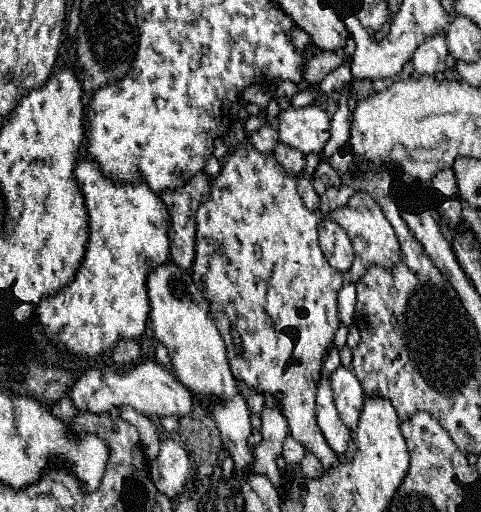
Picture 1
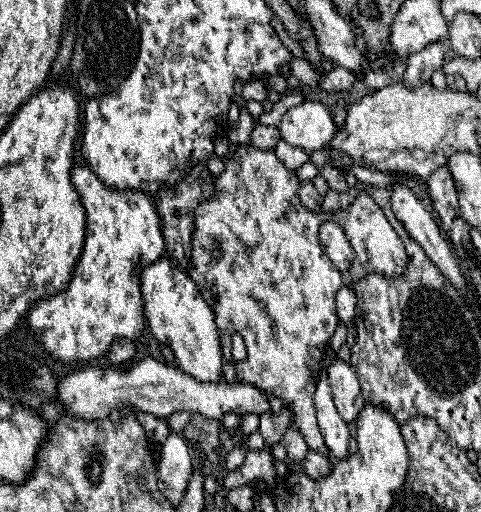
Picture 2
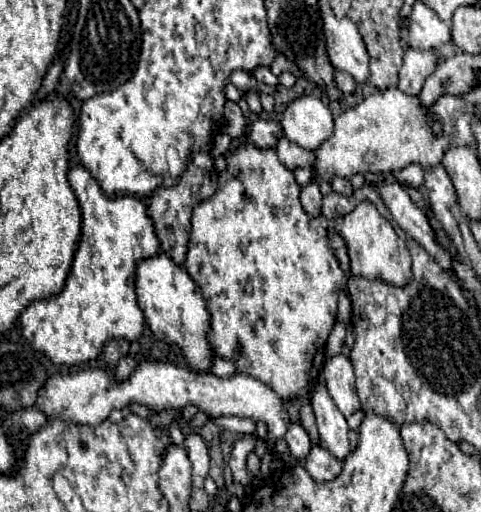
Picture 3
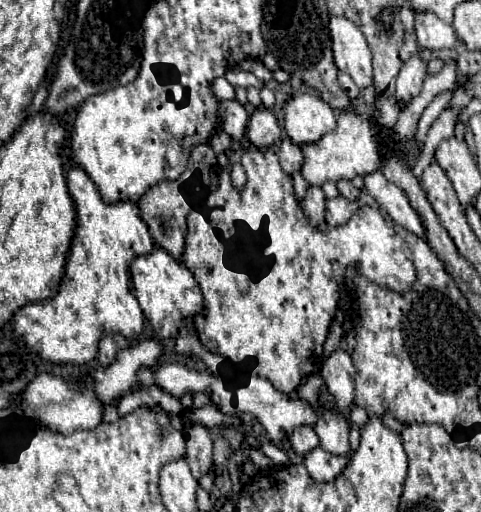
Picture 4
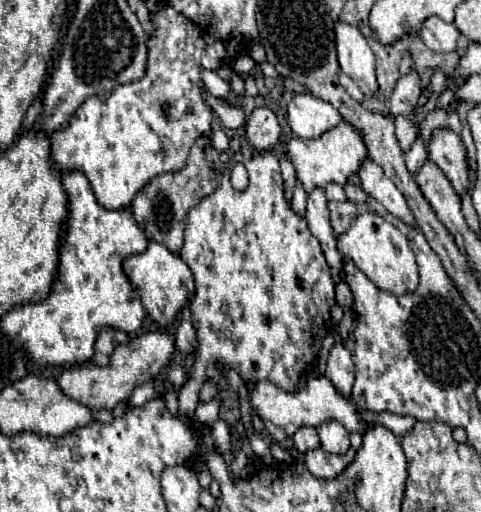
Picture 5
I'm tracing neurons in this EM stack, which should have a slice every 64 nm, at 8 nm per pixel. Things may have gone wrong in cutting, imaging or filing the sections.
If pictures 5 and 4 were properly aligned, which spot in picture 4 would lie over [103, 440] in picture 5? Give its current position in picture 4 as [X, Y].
[103, 440]

